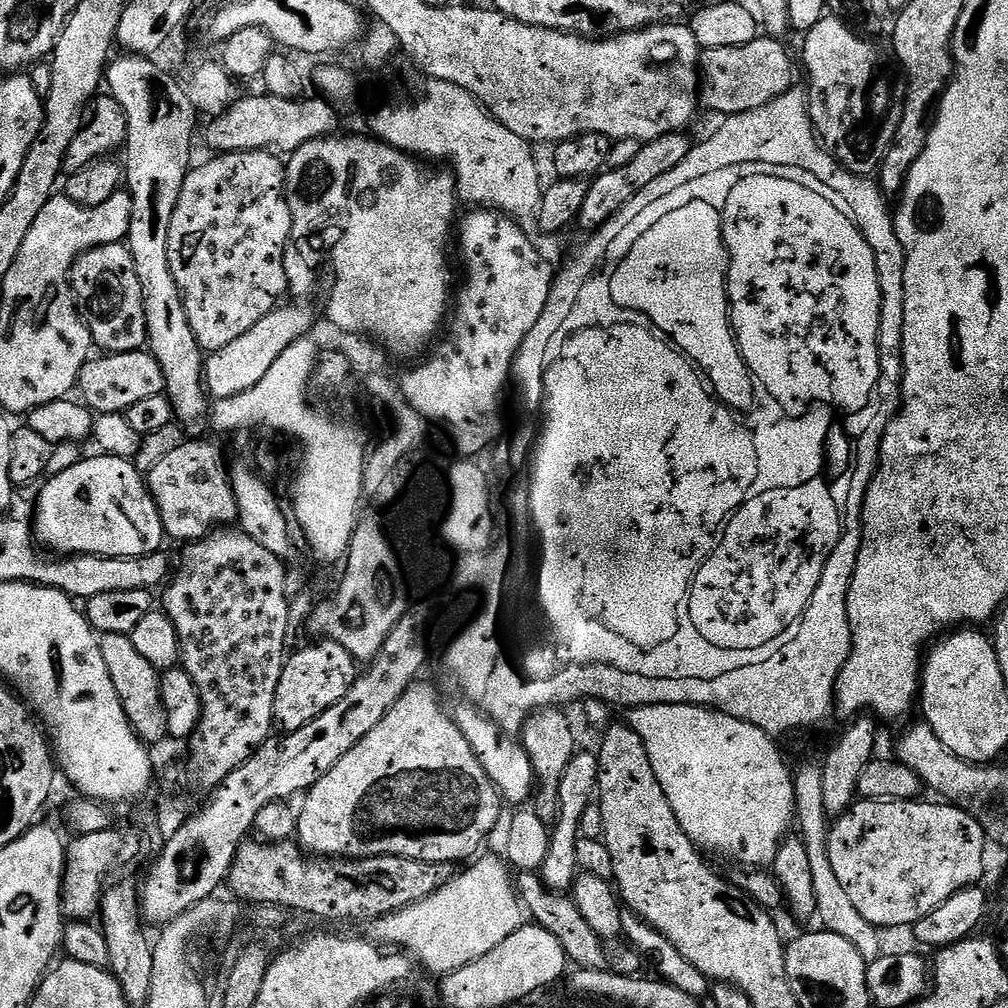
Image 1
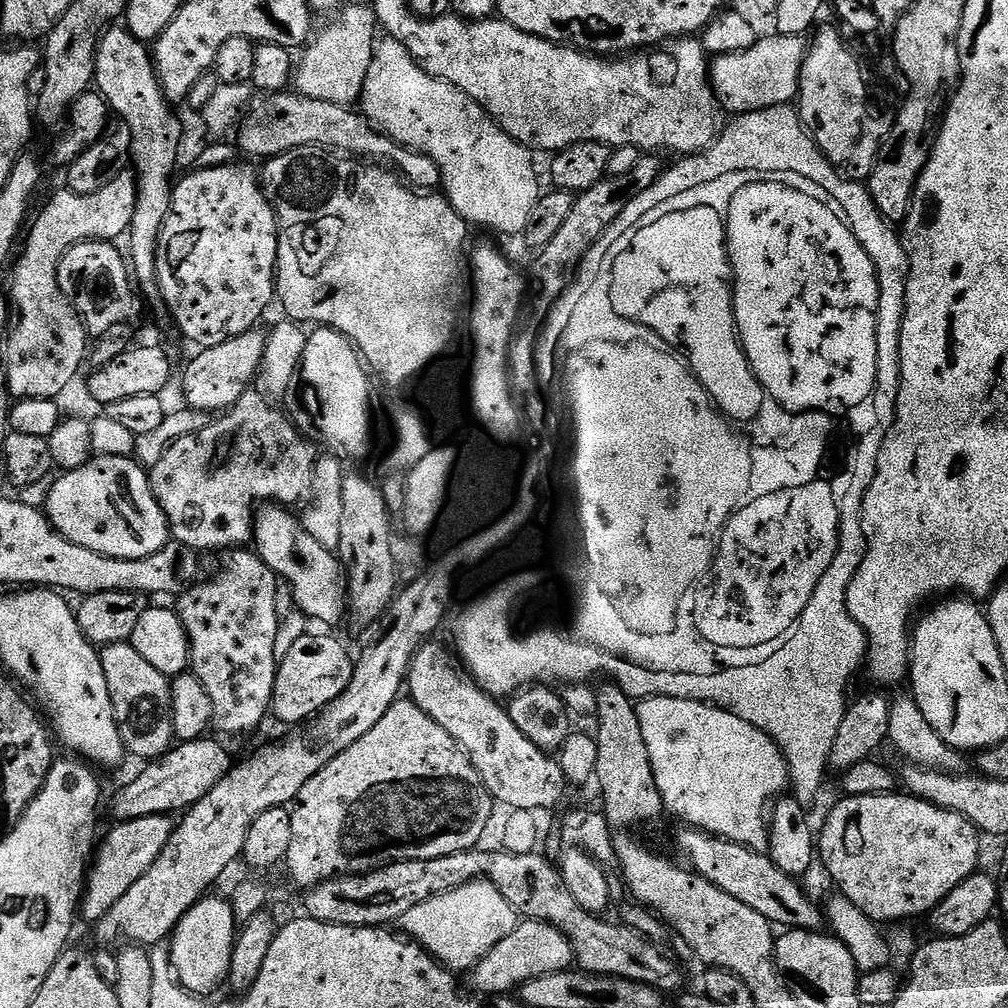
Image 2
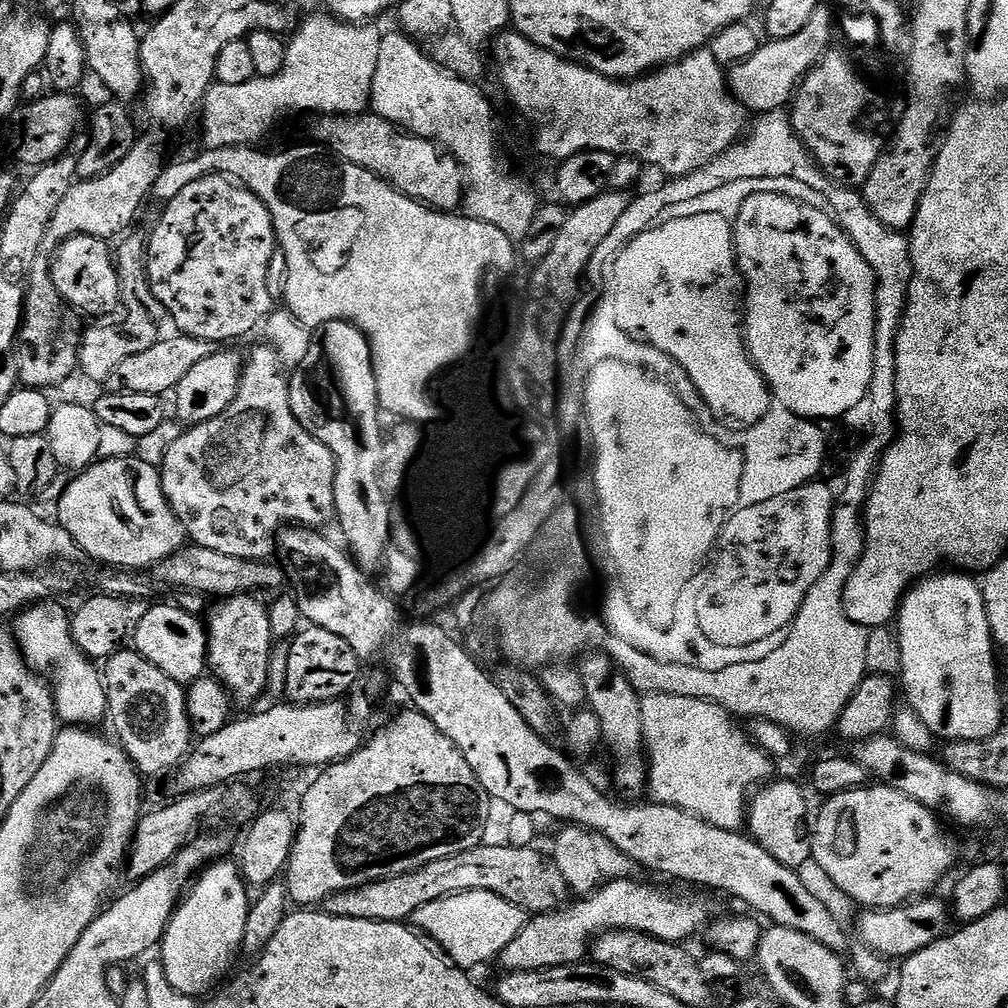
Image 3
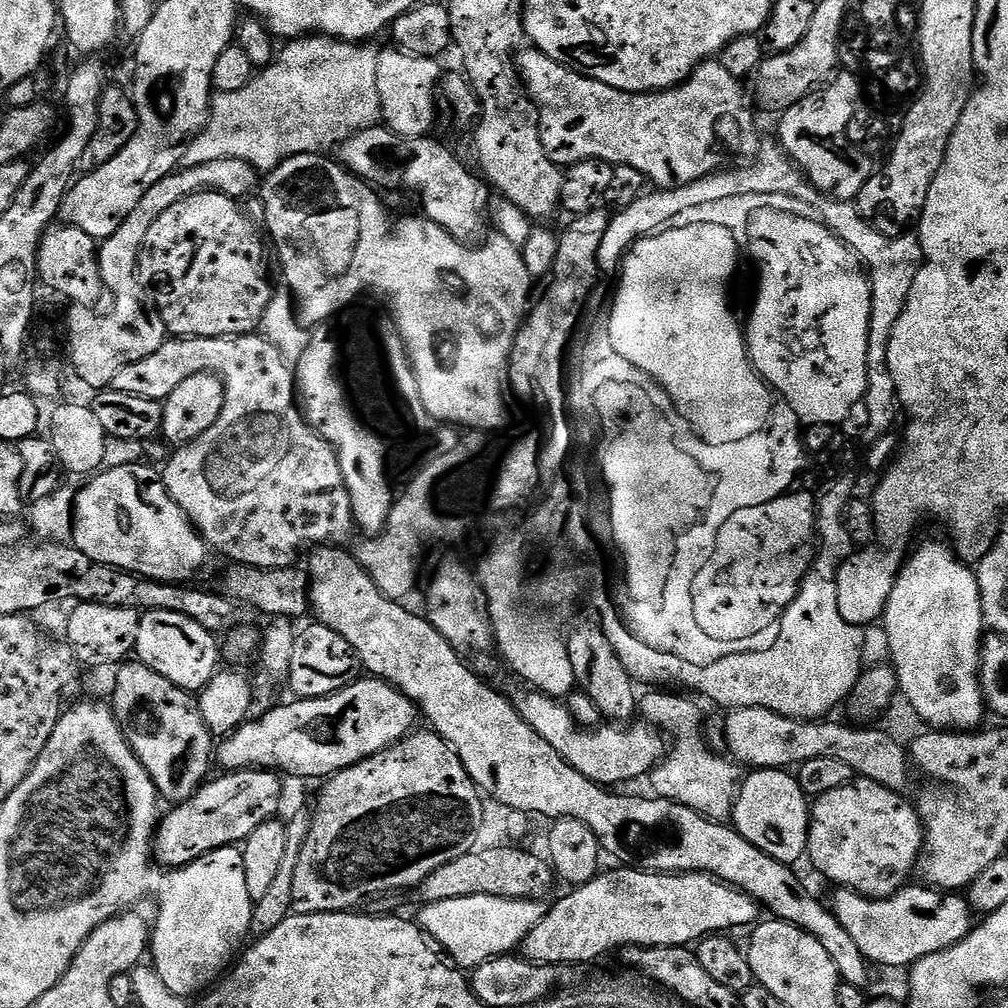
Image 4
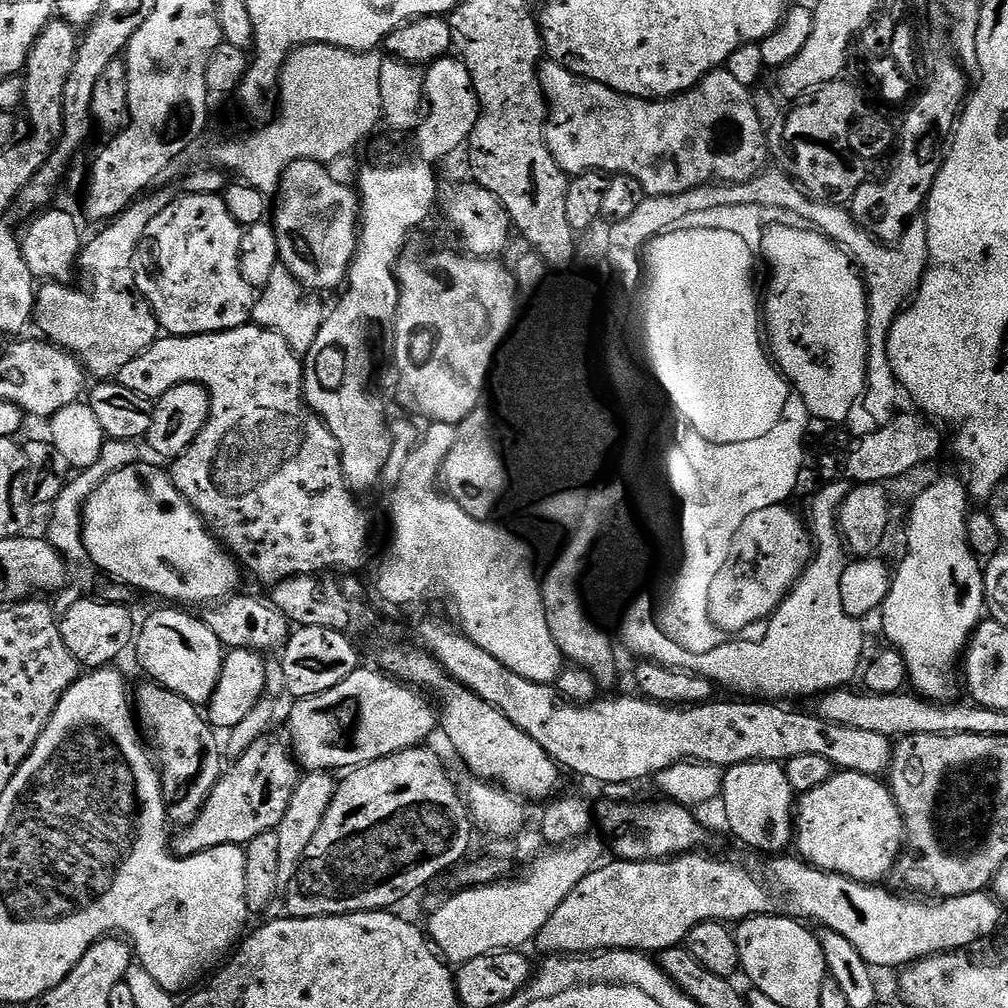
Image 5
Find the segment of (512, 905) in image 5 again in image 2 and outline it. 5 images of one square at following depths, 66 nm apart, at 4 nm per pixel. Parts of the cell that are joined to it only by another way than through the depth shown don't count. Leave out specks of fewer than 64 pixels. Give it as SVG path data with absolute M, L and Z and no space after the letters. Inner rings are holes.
M476 880L461 888L450 890L441 896L414 906L398 922L405 937L411 938L424 951L435 956L445 968L461 974L469 968L475 969L483 957L502 938L506 938L516 929L518 917L516 911L502 898L502 894L486 880Z

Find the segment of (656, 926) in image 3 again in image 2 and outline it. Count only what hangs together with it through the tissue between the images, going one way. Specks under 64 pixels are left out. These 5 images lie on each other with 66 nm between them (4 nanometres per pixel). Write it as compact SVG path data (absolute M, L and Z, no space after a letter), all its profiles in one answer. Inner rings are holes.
M524 920L480 960L473 973L473 989L481 995L507 995L534 976L565 971L573 960L572 944L557 928L537 920Z

